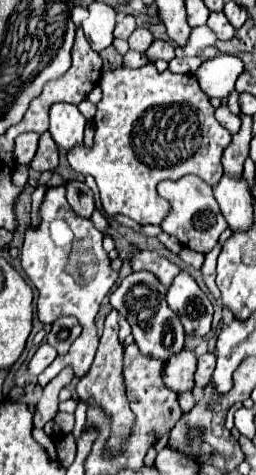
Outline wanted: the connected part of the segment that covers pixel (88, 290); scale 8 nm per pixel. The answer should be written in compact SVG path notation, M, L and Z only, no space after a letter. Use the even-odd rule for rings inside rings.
M54 186L46 190L38 214L40 214L40 224L26 228L26 240L22 246L22 268L40 292L38 318L44 324L50 324L52 320L58 320L62 316L74 316L82 326L82 334L74 340L70 352L66 356L58 356L38 376L40 386L46 386L66 364L74 368L76 378L88 372L98 346L98 332L94 326L94 318L100 310L102 298L116 284L118 272L112 270L108 252L102 248L104 234L98 232L90 220L80 218L72 212L72 208L66 202L64 186Z

